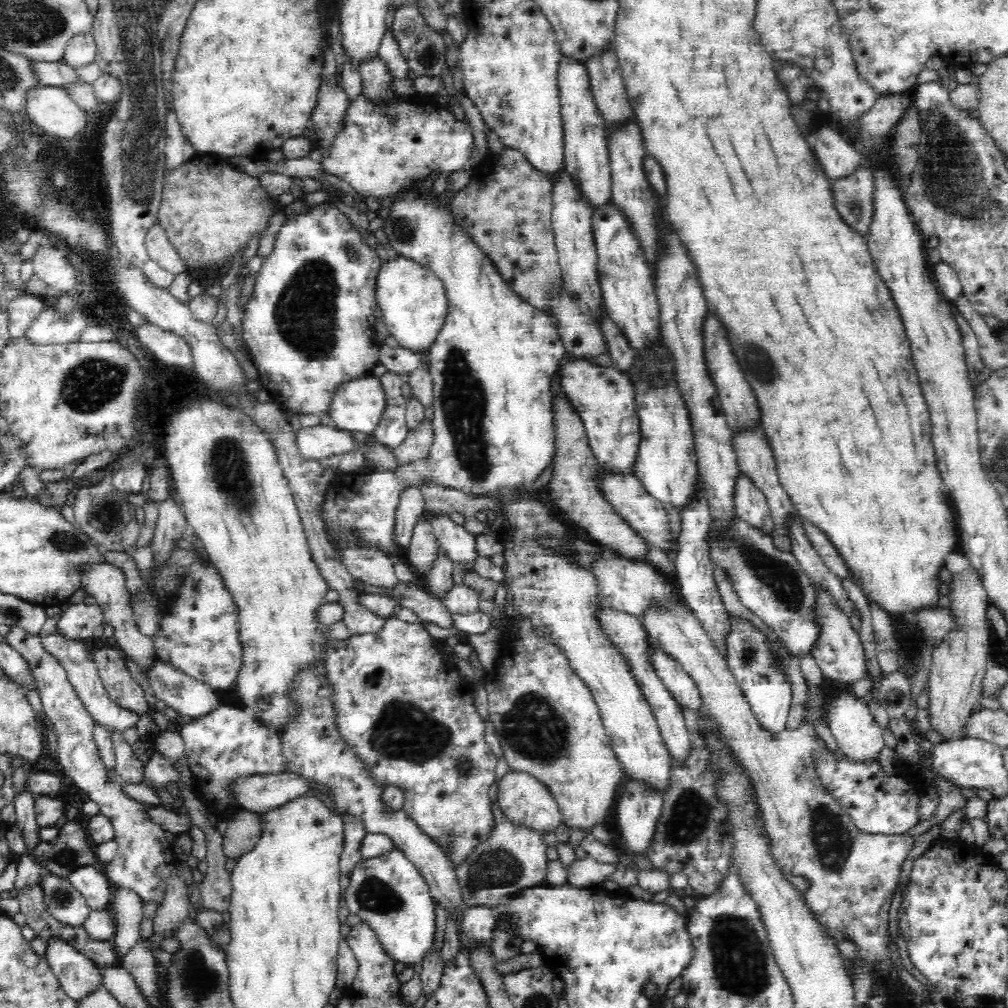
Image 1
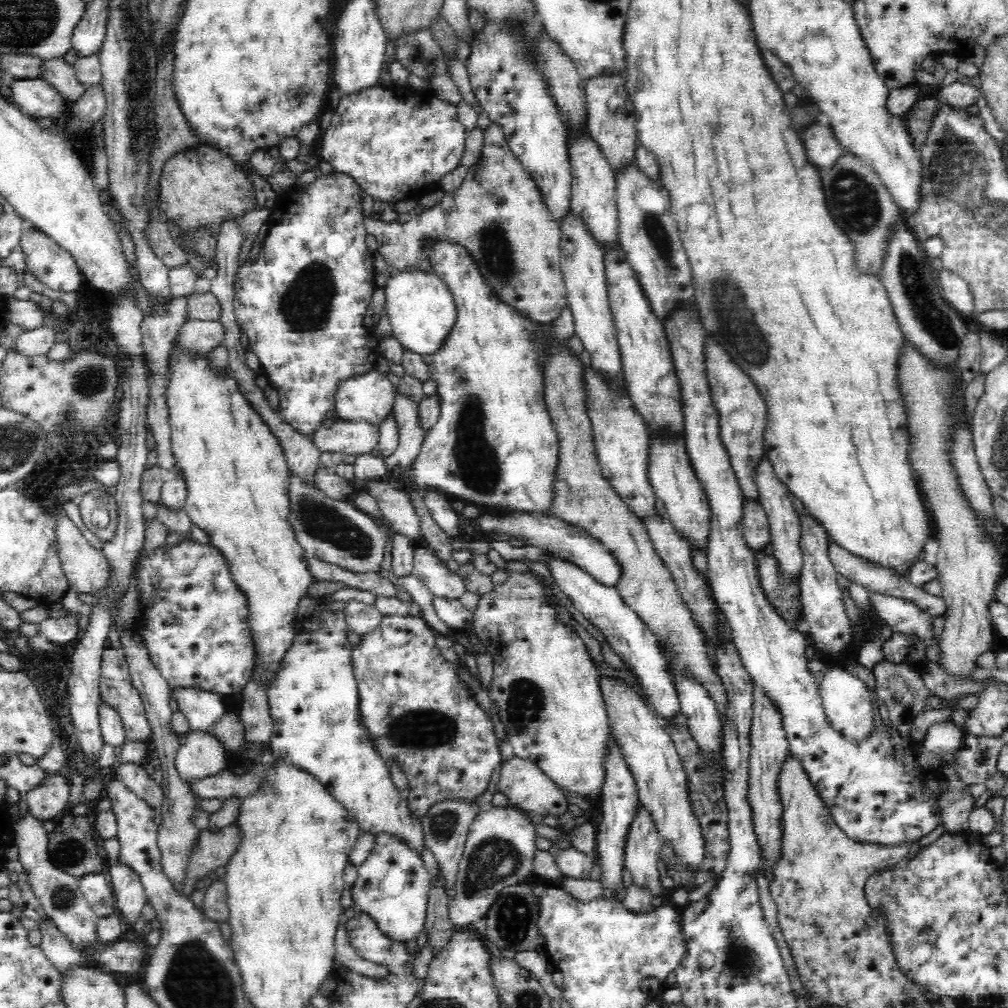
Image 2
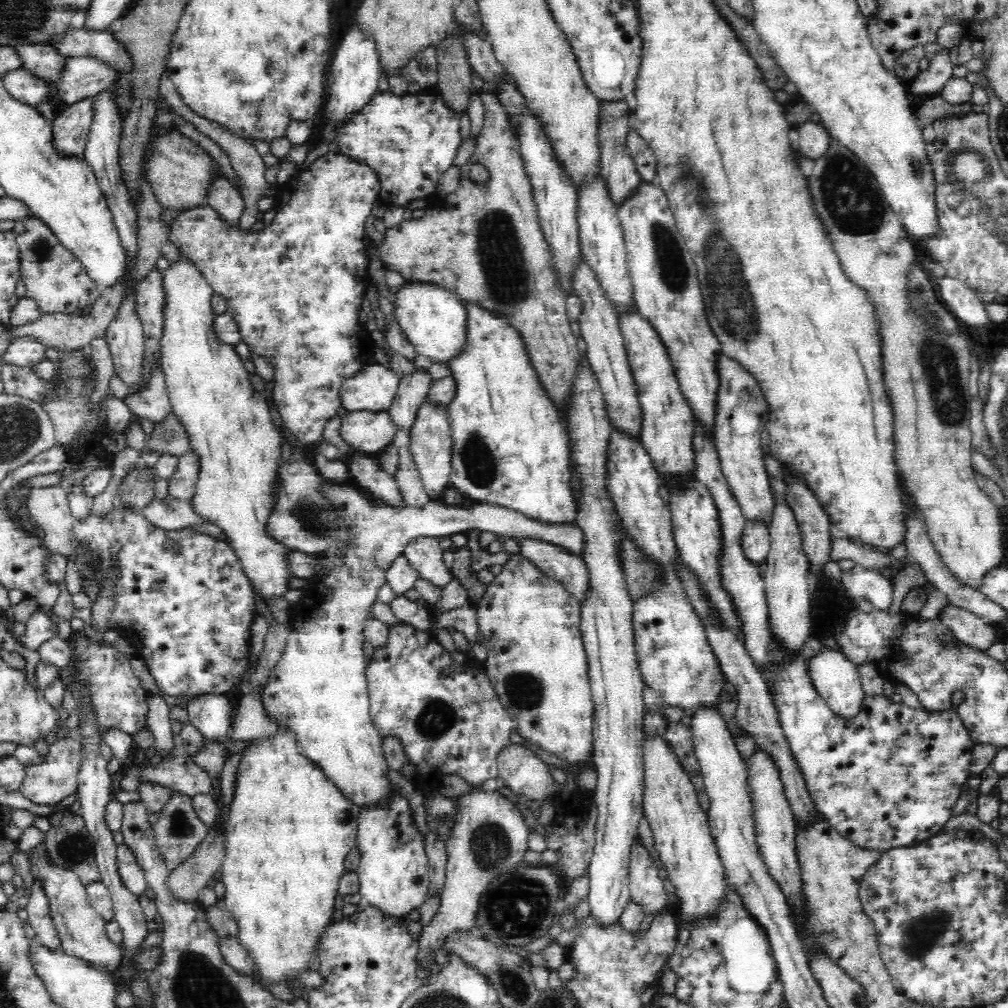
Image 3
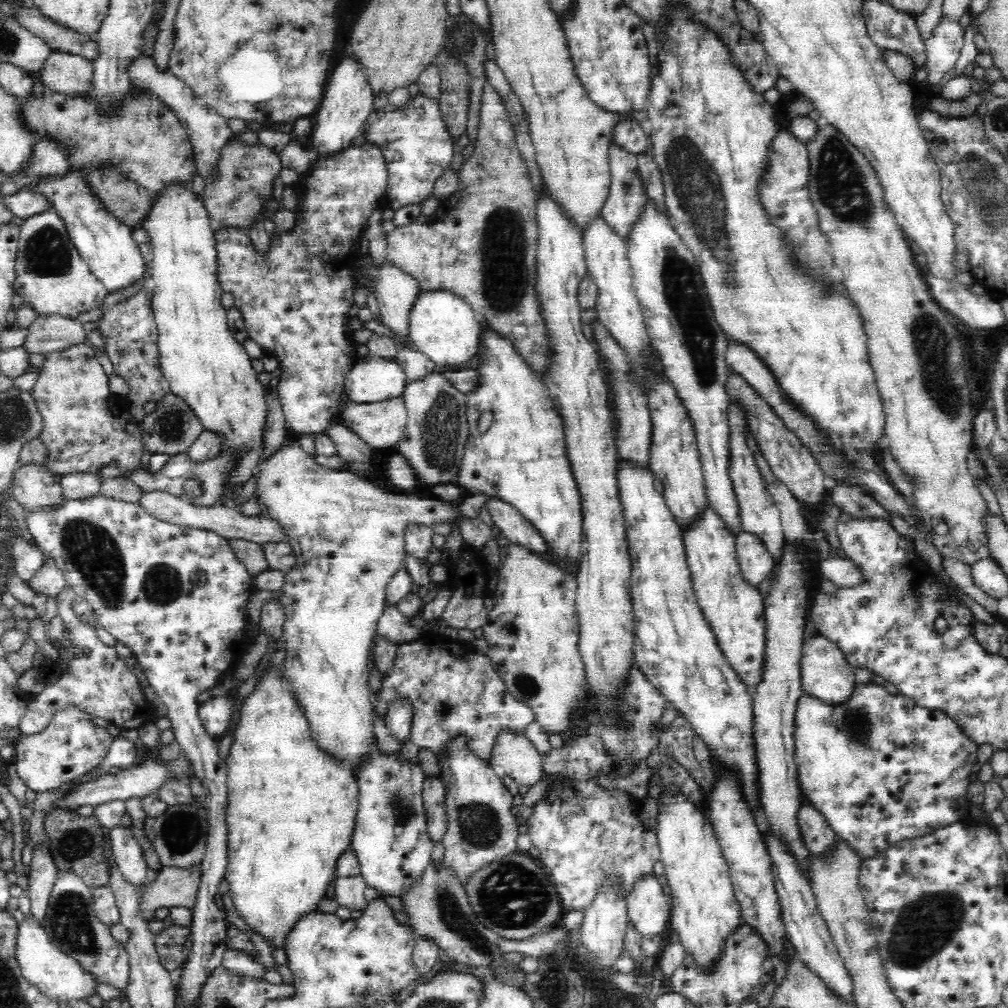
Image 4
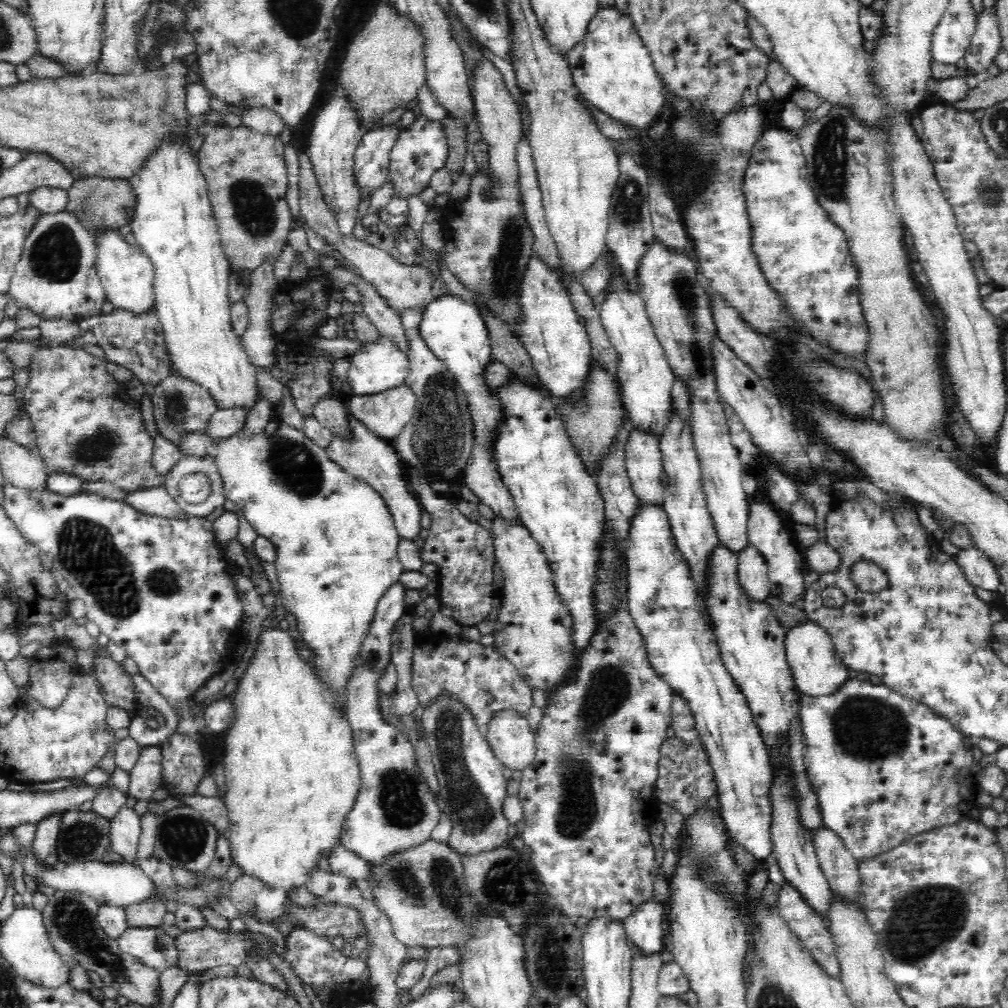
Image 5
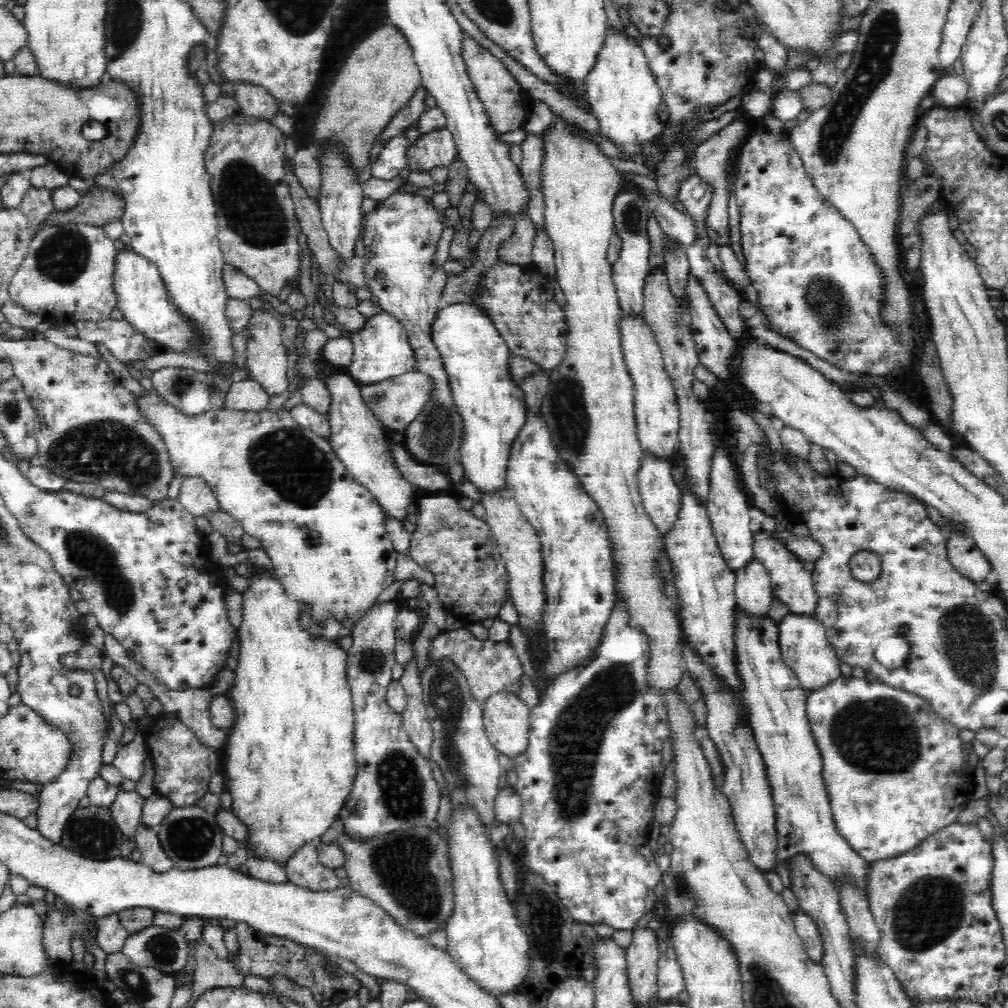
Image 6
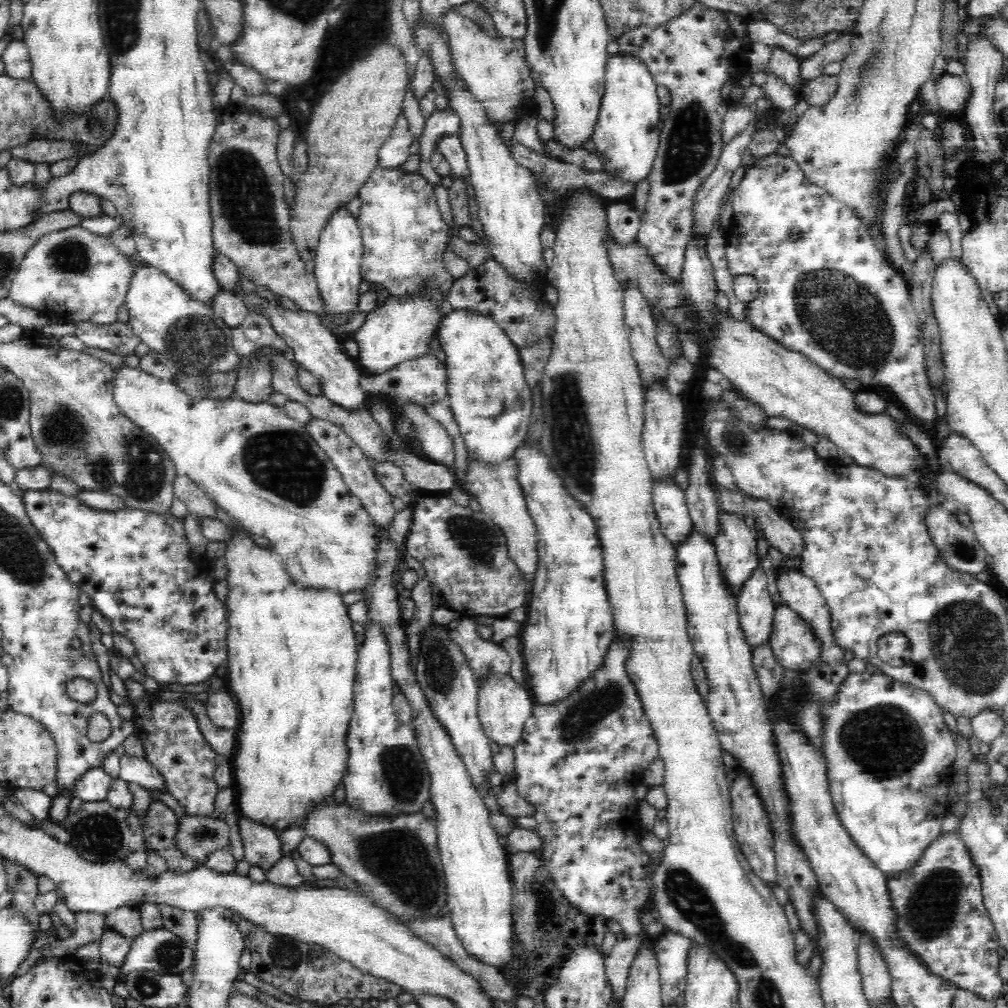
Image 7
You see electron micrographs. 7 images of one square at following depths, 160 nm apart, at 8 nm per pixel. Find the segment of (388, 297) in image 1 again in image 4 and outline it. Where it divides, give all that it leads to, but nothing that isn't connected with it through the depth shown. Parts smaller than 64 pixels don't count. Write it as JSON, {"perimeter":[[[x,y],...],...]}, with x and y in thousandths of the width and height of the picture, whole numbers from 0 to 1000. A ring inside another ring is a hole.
{"perimeter":[[[437,288],[416,290],[415,298],[411,300],[407,310],[406,334],[413,345],[423,351],[436,365],[455,368],[455,363],[473,352],[477,343],[476,329],[475,313],[460,297]]]}

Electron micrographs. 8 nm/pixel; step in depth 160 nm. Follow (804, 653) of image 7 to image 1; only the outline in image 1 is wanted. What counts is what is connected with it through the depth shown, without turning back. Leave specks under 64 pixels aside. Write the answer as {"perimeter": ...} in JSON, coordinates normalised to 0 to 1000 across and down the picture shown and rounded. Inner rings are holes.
{"perimeter":[[[831,685],[829,690],[821,696],[821,704],[818,710],[821,710],[821,722],[823,722],[827,732],[835,744],[839,747],[839,751],[845,755],[863,756],[868,755],[872,751],[877,739],[877,732],[875,731],[875,723],[871,717],[867,716],[867,711],[861,705],[860,698],[855,694],[849,694],[849,690],[845,690],[841,685]]]}

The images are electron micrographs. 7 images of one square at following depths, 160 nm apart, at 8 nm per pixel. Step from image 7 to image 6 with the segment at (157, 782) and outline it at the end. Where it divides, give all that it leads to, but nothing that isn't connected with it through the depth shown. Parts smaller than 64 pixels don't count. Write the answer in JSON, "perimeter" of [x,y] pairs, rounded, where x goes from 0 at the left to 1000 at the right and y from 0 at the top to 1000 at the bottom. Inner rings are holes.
{"perimeter":[[[137,724],[133,732],[118,742],[111,758],[125,774],[137,776],[143,770],[142,754],[147,750],[144,734]]]}

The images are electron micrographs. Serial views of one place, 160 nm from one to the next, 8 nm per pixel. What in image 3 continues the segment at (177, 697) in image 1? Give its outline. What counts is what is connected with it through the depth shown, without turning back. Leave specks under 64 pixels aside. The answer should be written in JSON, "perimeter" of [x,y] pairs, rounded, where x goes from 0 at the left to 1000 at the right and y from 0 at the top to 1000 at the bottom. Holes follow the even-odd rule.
{"perimeter":[[[190,689],[183,702],[187,716],[201,732],[220,735],[230,718],[230,698],[224,689]]]}

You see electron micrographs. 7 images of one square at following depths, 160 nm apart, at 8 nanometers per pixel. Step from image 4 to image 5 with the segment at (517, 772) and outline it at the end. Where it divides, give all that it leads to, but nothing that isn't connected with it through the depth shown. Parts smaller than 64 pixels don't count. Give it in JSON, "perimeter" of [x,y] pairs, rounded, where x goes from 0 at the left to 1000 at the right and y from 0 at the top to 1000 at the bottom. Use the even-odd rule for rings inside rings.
{"perimeter":[[[490,705],[480,724],[490,749],[507,764],[518,764],[530,752],[530,725],[516,705]]]}

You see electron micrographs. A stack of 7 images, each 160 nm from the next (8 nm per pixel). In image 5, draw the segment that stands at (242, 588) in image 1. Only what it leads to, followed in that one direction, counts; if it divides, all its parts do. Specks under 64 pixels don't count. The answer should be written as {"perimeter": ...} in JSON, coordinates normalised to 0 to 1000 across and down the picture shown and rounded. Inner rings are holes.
{"perimeter":[[[186,123],[185,126],[182,127],[182,132],[179,128],[172,132],[167,132],[164,136],[161,136],[160,140],[148,151],[148,154],[136,167],[136,170],[129,177],[126,177],[126,184],[133,193],[133,199],[135,199],[135,204],[130,212],[128,225],[130,226],[130,232],[132,232],[136,238],[137,245],[141,247],[142,250],[149,255],[149,259],[153,261],[153,303],[155,303],[155,311],[157,311],[157,314],[159,314],[159,322],[161,322],[161,326],[163,326],[163,339],[165,340],[165,344],[167,344],[167,352],[169,352],[171,367],[177,368],[177,370],[192,378],[196,378],[198,382],[204,384],[215,398],[217,407],[220,407],[220,405],[230,405],[230,403],[251,404],[256,389],[255,368],[245,355],[245,351],[239,340],[239,335],[231,328],[229,319],[230,300],[228,300],[226,296],[227,272],[229,266],[227,265],[224,253],[219,245],[219,236],[216,232],[216,221],[214,220],[214,216],[212,216],[211,205],[207,198],[204,178],[198,169],[197,157],[196,155],[194,156],[194,151],[190,149],[190,143],[188,143],[188,141],[191,141],[191,139],[188,137],[190,137],[190,133],[188,133],[188,127],[186,126]]]}

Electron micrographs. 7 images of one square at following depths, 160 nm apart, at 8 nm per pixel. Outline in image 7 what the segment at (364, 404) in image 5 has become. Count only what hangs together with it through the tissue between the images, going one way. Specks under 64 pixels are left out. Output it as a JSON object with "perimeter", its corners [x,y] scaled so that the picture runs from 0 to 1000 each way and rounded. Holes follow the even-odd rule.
{"perimeter":[[[429,348],[415,352],[407,357],[400,357],[392,361],[387,367],[382,367],[377,373],[371,372],[371,375],[363,375],[359,369],[357,374],[357,383],[362,389],[363,396],[373,395],[375,392],[381,392],[391,403],[391,406],[397,406],[397,399],[412,399],[420,405],[433,399],[442,399],[444,370],[442,369],[442,358],[438,352],[431,352]]]}

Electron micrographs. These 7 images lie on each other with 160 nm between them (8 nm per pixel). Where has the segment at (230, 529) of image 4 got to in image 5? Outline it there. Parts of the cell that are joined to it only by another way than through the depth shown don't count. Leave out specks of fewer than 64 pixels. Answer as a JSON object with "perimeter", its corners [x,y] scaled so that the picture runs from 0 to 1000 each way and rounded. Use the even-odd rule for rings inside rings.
{"perimeter":[[[163,482],[125,489],[119,497],[121,500],[131,502],[133,506],[138,506],[149,512],[153,511],[165,514],[187,512],[167,490]]]}

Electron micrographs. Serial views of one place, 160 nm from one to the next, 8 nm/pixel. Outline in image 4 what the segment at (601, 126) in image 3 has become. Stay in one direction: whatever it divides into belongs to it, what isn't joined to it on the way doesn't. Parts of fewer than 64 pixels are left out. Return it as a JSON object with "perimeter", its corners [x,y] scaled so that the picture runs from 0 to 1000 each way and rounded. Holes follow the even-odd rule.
{"perimeter":[[[608,141],[603,155],[607,179],[603,196],[601,196],[600,204],[597,206],[595,214],[606,230],[613,233],[623,243],[623,232],[627,232],[631,220],[640,212],[644,196],[637,178],[633,175],[632,155],[629,152],[621,151],[617,146],[608,143]]]}

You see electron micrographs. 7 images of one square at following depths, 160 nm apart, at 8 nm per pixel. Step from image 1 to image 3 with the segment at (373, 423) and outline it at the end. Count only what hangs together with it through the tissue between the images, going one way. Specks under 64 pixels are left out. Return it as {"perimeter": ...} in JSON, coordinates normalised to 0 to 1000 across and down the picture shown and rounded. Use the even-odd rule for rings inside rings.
{"perimeter":[[[375,355],[373,360],[362,363],[356,367],[349,375],[344,375],[338,381],[337,393],[339,410],[349,411],[349,409],[384,409],[389,403],[393,394],[397,376],[390,367]]]}

